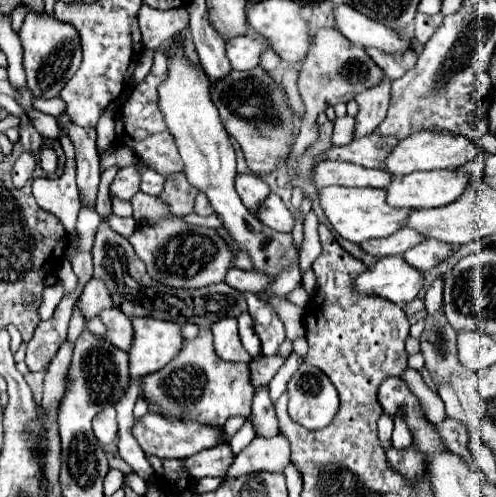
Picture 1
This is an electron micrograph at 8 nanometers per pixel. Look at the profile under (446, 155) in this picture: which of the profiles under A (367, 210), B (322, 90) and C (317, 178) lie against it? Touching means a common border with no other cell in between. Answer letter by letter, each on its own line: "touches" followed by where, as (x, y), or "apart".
A: apart
B: apart
C: touches (388, 172)

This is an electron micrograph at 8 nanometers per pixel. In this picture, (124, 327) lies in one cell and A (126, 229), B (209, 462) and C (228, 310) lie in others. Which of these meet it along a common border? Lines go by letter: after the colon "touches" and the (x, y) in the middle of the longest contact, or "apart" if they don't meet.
A: apart
B: apart
C: touches (122, 311)

